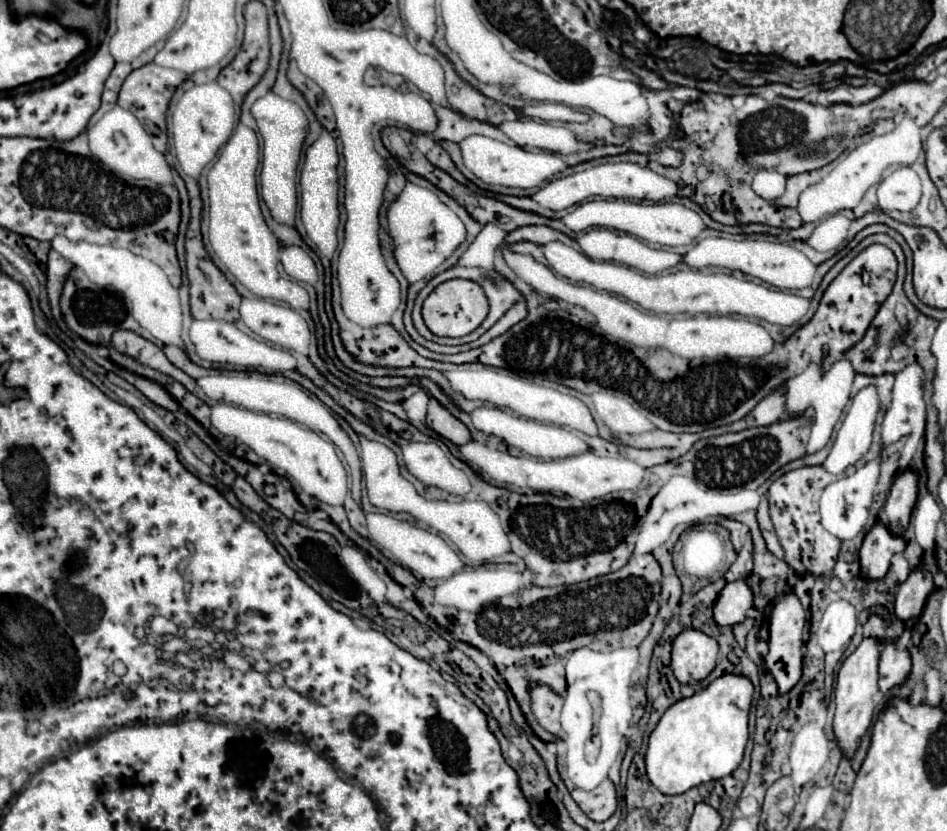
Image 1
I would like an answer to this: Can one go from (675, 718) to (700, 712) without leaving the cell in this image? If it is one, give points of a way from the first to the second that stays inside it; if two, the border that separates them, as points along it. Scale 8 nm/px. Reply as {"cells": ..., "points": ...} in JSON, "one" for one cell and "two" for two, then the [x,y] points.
{"cells":"one","points":[[687,716]]}

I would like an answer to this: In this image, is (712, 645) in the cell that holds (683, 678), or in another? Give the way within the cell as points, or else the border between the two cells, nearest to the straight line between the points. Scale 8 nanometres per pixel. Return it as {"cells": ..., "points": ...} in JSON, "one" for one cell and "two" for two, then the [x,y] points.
{"cells":"one","points":[[683,676],[691,651]]}

